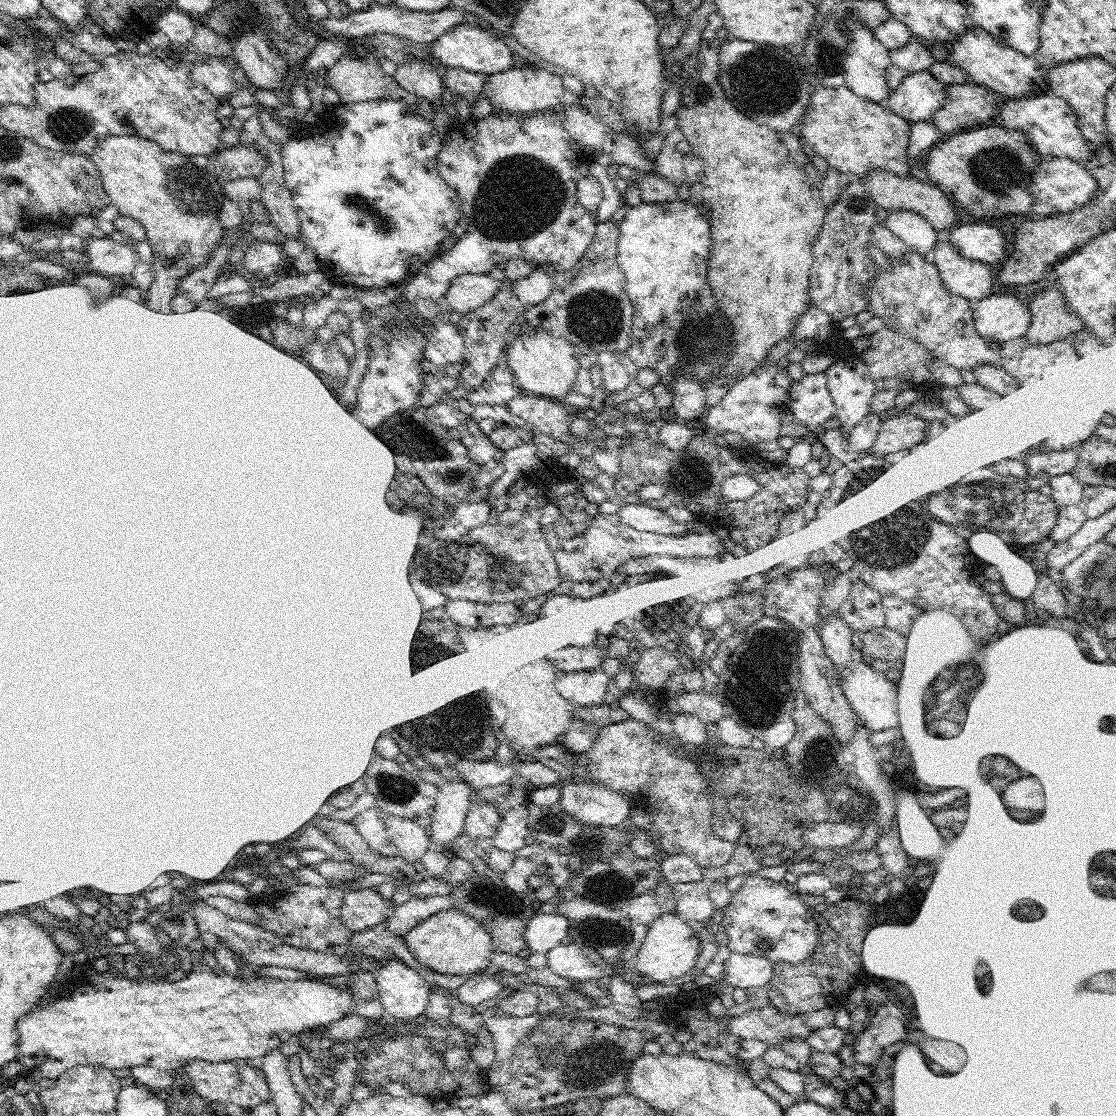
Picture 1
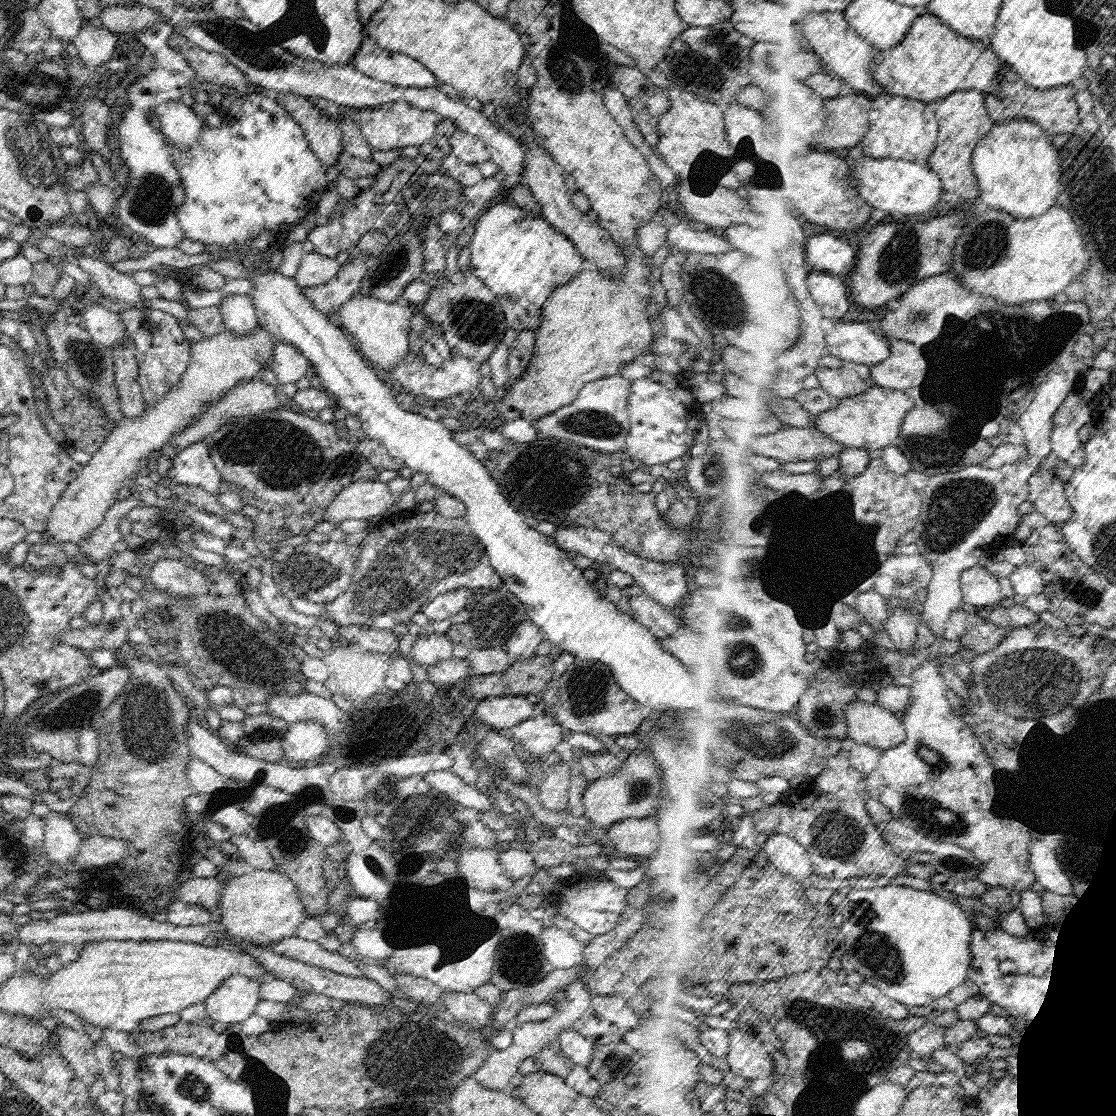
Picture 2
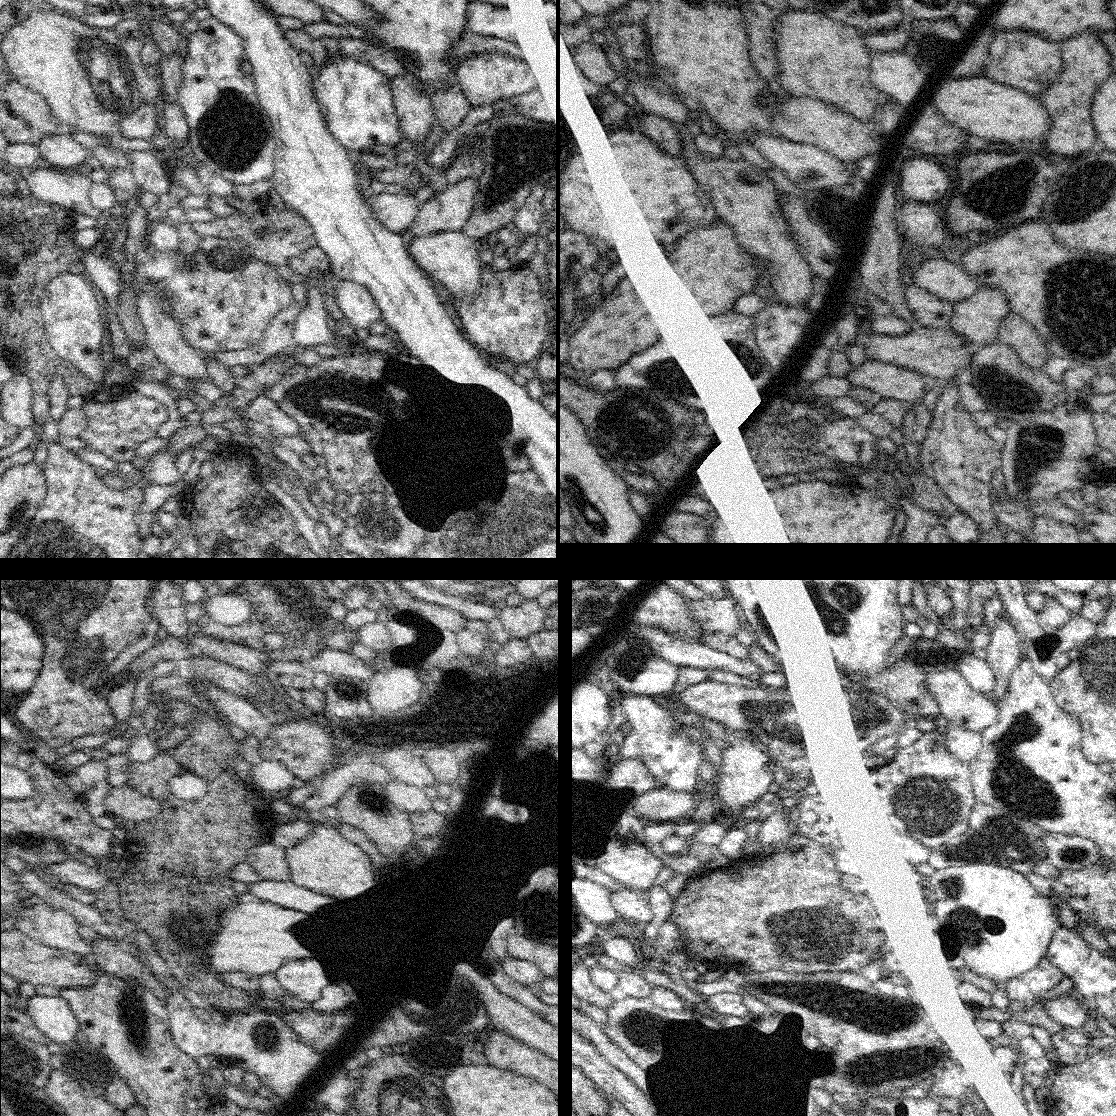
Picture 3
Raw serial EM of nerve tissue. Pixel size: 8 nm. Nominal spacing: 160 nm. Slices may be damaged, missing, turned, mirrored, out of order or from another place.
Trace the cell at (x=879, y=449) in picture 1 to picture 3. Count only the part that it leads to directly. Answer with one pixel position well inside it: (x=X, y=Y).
(x=890, y=381)

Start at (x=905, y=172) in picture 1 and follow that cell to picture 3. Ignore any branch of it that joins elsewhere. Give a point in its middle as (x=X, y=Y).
(x=823, y=61)

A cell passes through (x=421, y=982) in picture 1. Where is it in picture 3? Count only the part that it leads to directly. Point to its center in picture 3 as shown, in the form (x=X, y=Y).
(x=302, y=981)

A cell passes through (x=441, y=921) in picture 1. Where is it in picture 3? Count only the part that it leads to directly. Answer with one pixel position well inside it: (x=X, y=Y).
(x=330, y=864)

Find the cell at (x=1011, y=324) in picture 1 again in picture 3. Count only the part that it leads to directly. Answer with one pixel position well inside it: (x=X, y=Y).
(x=940, y=277)

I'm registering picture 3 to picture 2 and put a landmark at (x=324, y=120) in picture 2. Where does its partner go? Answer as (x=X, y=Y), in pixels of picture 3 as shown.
(x=412, y=61)

